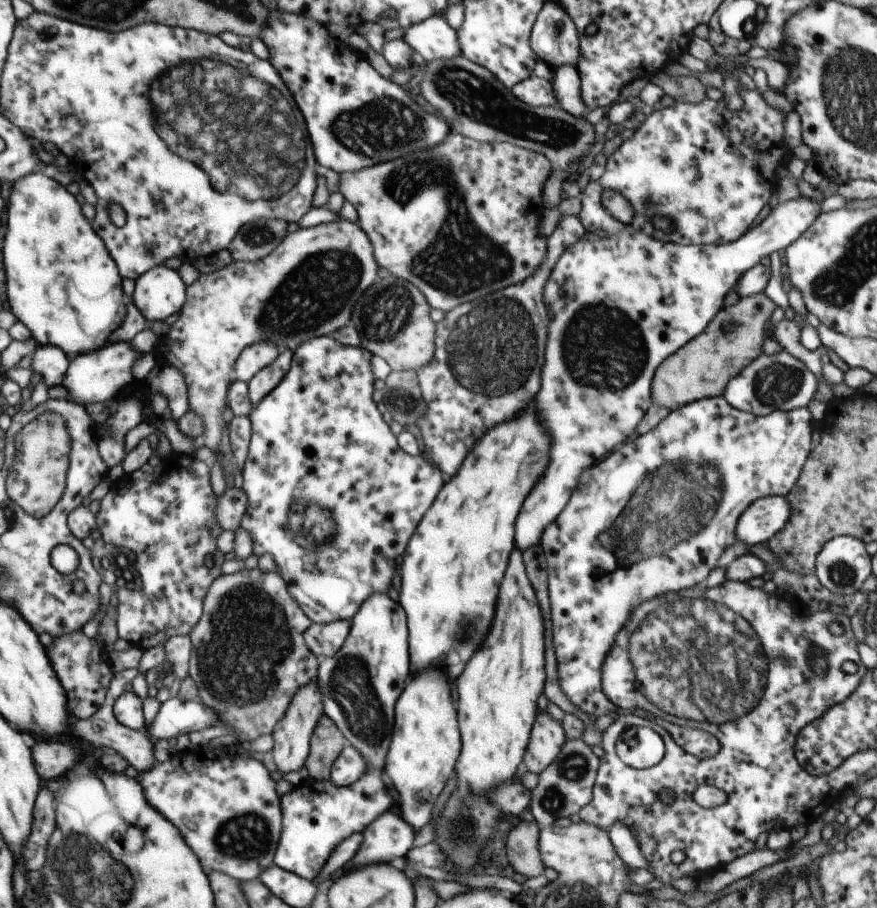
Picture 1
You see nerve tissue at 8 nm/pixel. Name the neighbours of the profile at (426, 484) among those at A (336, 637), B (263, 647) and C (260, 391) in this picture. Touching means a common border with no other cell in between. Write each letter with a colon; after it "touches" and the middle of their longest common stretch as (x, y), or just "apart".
A: touches (331, 621)
B: touches (293, 596)
C: touches (279, 381)

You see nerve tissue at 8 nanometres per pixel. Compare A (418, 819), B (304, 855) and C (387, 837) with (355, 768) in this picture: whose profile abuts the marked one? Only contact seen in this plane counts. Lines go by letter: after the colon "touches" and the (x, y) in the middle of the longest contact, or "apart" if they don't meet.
A: apart
B: touches (360, 776)
C: apart

